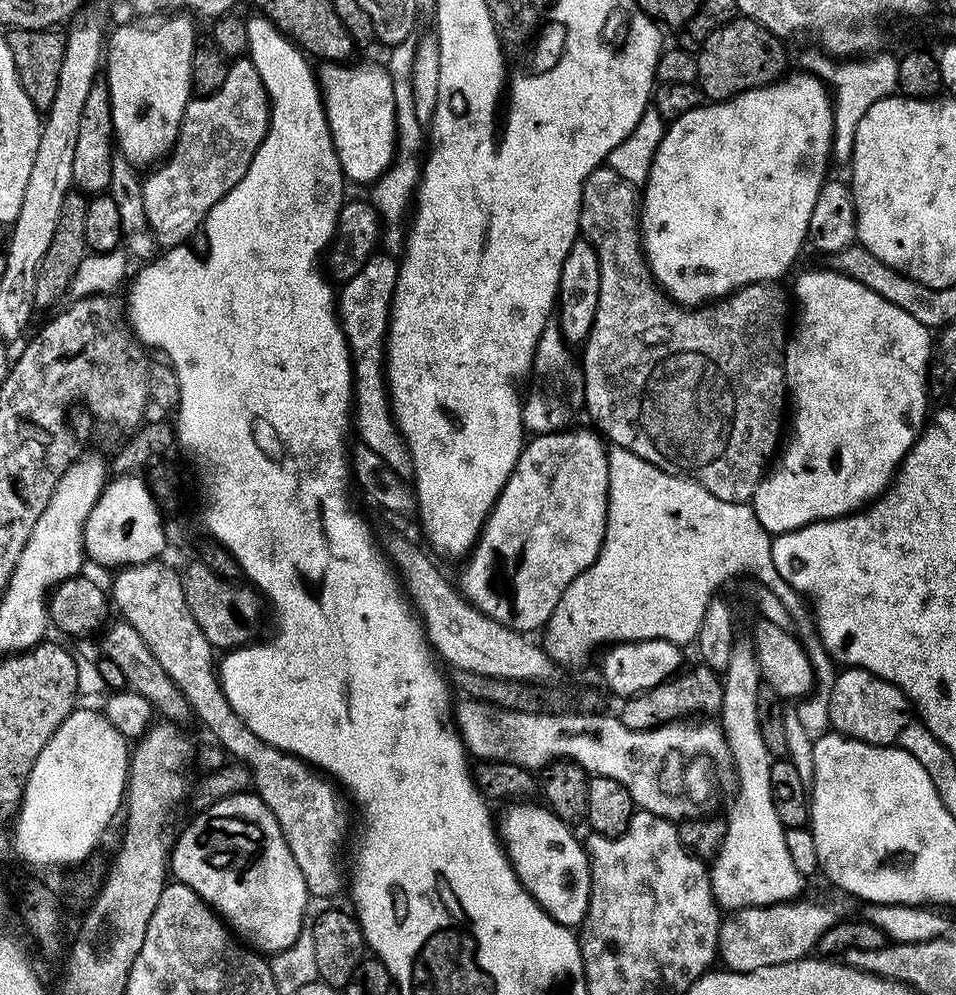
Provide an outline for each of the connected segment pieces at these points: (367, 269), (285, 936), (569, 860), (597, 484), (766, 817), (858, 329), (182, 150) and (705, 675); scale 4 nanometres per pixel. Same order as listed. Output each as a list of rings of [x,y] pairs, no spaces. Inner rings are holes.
[[[374,254],[367,262],[362,266],[362,270],[358,270],[358,274],[354,274],[354,278],[343,281],[342,287],[338,292],[338,315],[340,318],[340,325],[344,331],[344,337],[348,343],[348,349],[352,355],[352,394],[354,397],[354,432],[358,437],[359,443],[370,446],[370,450],[374,450],[374,454],[378,454],[384,460],[391,463],[392,469],[396,471],[401,478],[407,481],[411,481],[414,477],[414,458],[410,456],[410,450],[408,449],[408,443],[404,441],[404,435],[400,433],[400,428],[396,425],[396,419],[392,417],[392,400],[388,396],[388,378],[386,375],[386,345],[388,343],[388,320],[392,316],[392,295],[396,289],[396,283],[398,282],[398,274],[400,273],[398,267],[397,257],[385,256],[383,254]]]
[[[248,792],[219,800],[197,813],[185,828],[183,825],[172,846],[171,875],[200,895],[209,908],[235,929],[245,945],[261,954],[286,950],[286,946],[294,943],[306,926],[304,911],[308,908],[310,893],[302,878],[302,870],[298,870],[298,862],[294,862],[294,854],[290,854],[290,846],[286,846],[286,838],[282,838],[282,830],[274,814],[270,814],[259,796]]]
[[[516,802],[504,817],[498,820],[498,835],[503,843],[508,861],[511,862],[522,886],[539,904],[560,924],[565,926],[583,925],[588,913],[588,899],[592,889],[592,869],[588,866],[588,853],[585,845],[576,841],[571,827],[557,819],[547,806],[532,804],[536,802]]]
[[[588,428],[533,435],[532,441],[521,447],[518,462],[512,467],[506,486],[480,530],[480,538],[467,557],[468,565],[460,572],[459,594],[472,607],[483,609],[493,620],[499,620],[516,632],[532,634],[535,628],[543,629],[566,586],[585,572],[602,550],[610,486],[608,448],[601,433]]]
[[[744,812],[744,824],[727,824],[725,840],[710,864],[712,893],[724,910],[754,908],[795,900],[806,884],[786,850],[786,829],[776,812]]]
[[[831,267],[812,268],[809,272],[804,272],[796,280],[796,296],[794,292],[794,300],[800,303],[800,317],[795,317],[794,327],[791,329],[790,335],[784,345],[784,382],[786,385],[787,395],[790,397],[790,428],[792,424],[792,437],[788,440],[788,449],[775,461],[774,467],[770,474],[765,475],[764,479],[760,481],[759,486],[756,487],[756,493],[751,498],[751,506],[756,511],[758,522],[762,522],[762,526],[769,534],[779,534],[781,532],[793,532],[796,528],[801,528],[807,524],[812,524],[815,520],[833,520],[839,516],[850,516],[854,512],[867,509],[868,505],[873,500],[880,499],[885,492],[888,491],[900,463],[903,462],[904,456],[912,448],[912,443],[916,440],[918,433],[925,427],[926,417],[929,415],[930,407],[928,408],[928,384],[930,385],[930,361],[934,356],[934,340],[930,335],[930,329],[922,326],[922,322],[918,322],[918,318],[910,318],[910,314],[906,314],[906,310],[902,310],[898,306],[894,306],[894,302],[886,302],[886,298],[882,298],[878,294],[874,294],[874,290],[866,290],[866,286],[862,286],[854,278],[844,276],[842,273],[833,270]]]
[[[236,58],[229,63],[226,82],[222,82],[218,91],[208,96],[197,95],[188,101],[176,145],[163,163],[153,167],[149,171],[153,172],[148,177],[145,175],[141,183],[148,227],[155,234],[157,245],[176,246],[172,244],[182,243],[195,228],[197,231],[203,225],[204,219],[208,217],[210,210],[214,210],[216,203],[226,194],[230,194],[230,190],[234,190],[238,182],[242,182],[246,170],[250,170],[250,162],[258,146],[262,146],[266,138],[271,117],[272,106],[268,103],[262,78],[254,62],[247,58]]]
[[[696,662],[693,668],[685,667],[683,671],[653,688],[648,688],[638,696],[629,696],[618,710],[621,722],[633,731],[653,730],[661,724],[673,720],[692,718],[695,712],[719,713],[724,701],[724,681],[721,673],[707,668],[703,662]]]

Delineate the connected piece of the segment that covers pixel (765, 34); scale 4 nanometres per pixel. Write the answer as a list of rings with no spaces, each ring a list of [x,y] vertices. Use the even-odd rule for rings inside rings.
[[[747,18],[731,20],[726,26],[710,34],[703,46],[703,72],[698,80],[701,93],[709,101],[715,102],[731,100],[747,88],[765,88],[767,84],[775,84],[782,74],[789,71],[788,52],[784,49],[784,44],[785,41],[781,37],[766,30],[758,22]],[[736,64],[740,68],[748,67],[752,72],[736,72]]]

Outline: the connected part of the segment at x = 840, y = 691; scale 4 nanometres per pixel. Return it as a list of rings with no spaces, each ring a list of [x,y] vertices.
[[[855,666],[837,671],[828,705],[831,731],[873,744],[876,748],[895,745],[902,730],[906,730],[906,726],[910,723],[910,705],[906,694],[898,686],[870,674],[864,668]]]

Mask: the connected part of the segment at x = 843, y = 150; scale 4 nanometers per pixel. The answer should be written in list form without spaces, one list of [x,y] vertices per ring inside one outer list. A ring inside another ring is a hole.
[[[881,50],[867,58],[852,58],[847,62],[833,62],[827,55],[819,51],[808,52],[804,56],[803,67],[813,76],[824,81],[834,97],[832,117],[832,156],[835,159],[851,161],[854,150],[854,130],[858,130],[858,122],[862,122],[862,114],[874,106],[874,102],[885,100],[887,96],[897,91],[899,59],[887,51]],[[828,60],[829,61],[828,61]],[[878,62],[894,62],[893,64],[878,64]],[[836,63],[836,64],[831,64]]]

